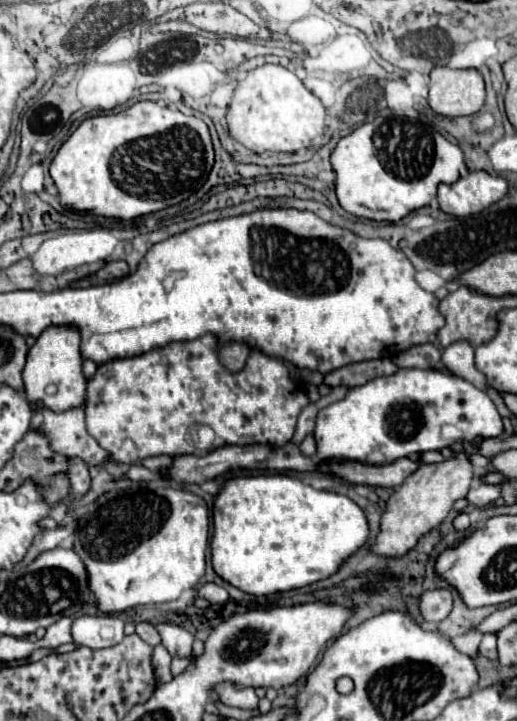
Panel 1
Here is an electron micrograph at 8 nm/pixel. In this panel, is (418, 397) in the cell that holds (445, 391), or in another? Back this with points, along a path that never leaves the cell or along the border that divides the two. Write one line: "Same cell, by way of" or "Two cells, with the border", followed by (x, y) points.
Same cell, by way of (432, 393)

